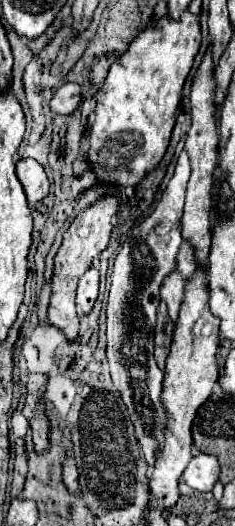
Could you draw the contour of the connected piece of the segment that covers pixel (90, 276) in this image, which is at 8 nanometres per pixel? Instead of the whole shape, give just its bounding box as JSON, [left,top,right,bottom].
[76,267,100,315]

